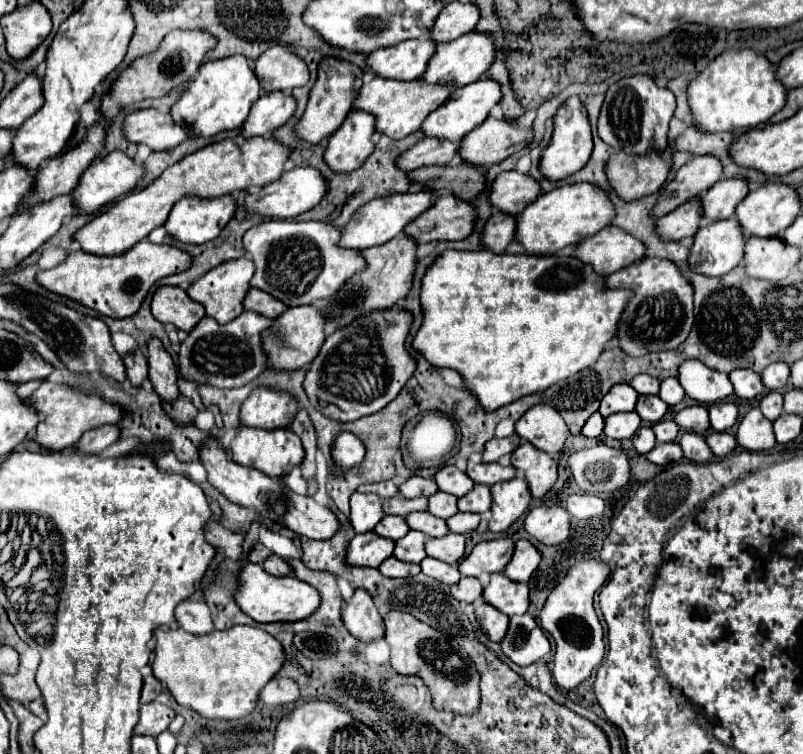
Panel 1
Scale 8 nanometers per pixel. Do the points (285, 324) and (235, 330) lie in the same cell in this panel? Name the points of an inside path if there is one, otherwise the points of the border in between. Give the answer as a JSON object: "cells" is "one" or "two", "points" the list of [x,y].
{"cells":"two","points":[[270,367],[268,351],[264,347],[262,335],[266,331],[269,331],[269,328],[272,328],[274,319]]}

